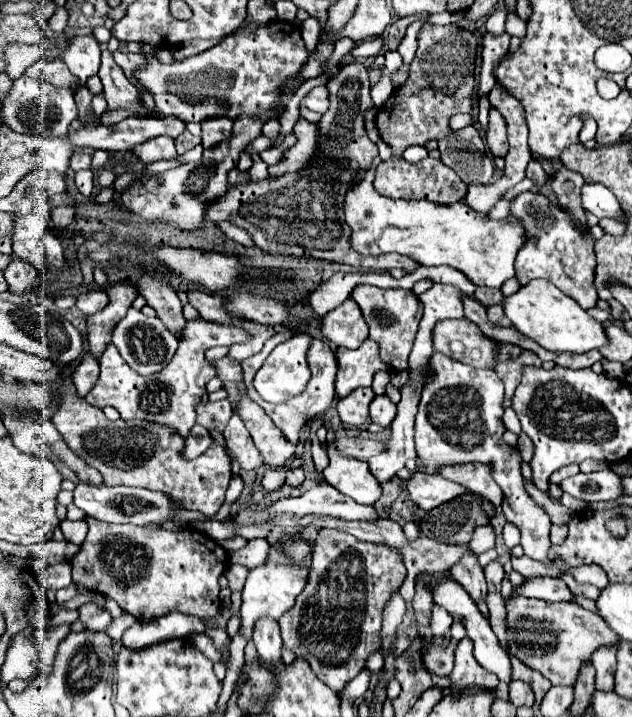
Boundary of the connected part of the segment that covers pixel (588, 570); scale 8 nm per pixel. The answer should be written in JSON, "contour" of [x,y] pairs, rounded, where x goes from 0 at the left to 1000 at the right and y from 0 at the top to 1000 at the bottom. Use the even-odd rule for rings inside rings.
{"contour":[[[919,788],[910,794],[900,794],[900,799],[907,802],[907,808],[913,813],[935,813],[948,821],[964,816],[964,810],[960,810],[960,805],[954,805],[954,794],[948,788]]]}

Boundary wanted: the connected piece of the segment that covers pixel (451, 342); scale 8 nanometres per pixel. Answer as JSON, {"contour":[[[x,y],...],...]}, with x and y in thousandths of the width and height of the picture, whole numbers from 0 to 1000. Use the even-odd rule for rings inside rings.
{"contour":[[[742,445],[695,448],[685,462],[688,490],[758,515],[783,515],[783,476]]]}

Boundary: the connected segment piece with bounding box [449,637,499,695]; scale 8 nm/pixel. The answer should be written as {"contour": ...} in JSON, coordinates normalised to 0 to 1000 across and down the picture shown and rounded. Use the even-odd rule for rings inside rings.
{"contour":[[[736,888],[720,908],[720,930],[710,941],[714,947],[714,969],[733,969],[739,958],[761,958],[761,961],[777,961],[783,964],[790,955],[790,947],[758,930],[748,916],[748,897]]]}

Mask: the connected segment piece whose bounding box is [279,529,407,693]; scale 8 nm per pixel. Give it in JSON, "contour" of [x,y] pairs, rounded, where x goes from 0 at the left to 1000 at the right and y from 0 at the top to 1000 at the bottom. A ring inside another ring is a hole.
{"contour":[[[505,738],[486,819],[470,833],[467,847],[441,863],[448,900],[486,919],[495,939],[530,967],[540,967],[574,936],[581,916],[600,908],[606,847],[619,835],[619,824],[634,819],[641,802],[638,774],[628,766],[568,755],[536,738]]]}

